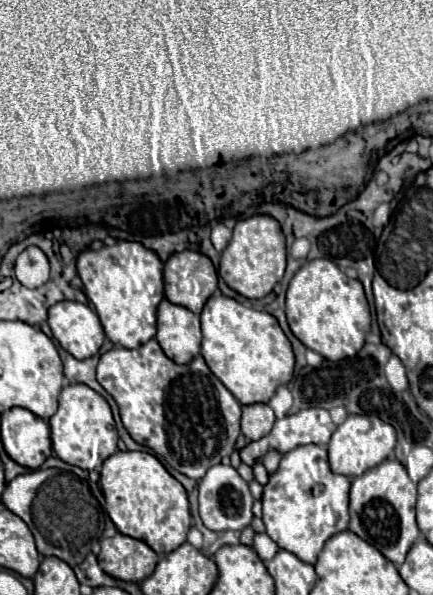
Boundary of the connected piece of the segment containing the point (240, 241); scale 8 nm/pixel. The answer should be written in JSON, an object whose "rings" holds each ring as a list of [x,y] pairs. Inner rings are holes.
{"rings":[[[251,216],[239,220],[233,228],[233,240],[221,254],[219,276],[225,284],[249,300],[265,298],[285,274],[287,250],[281,226],[271,216]]]}

